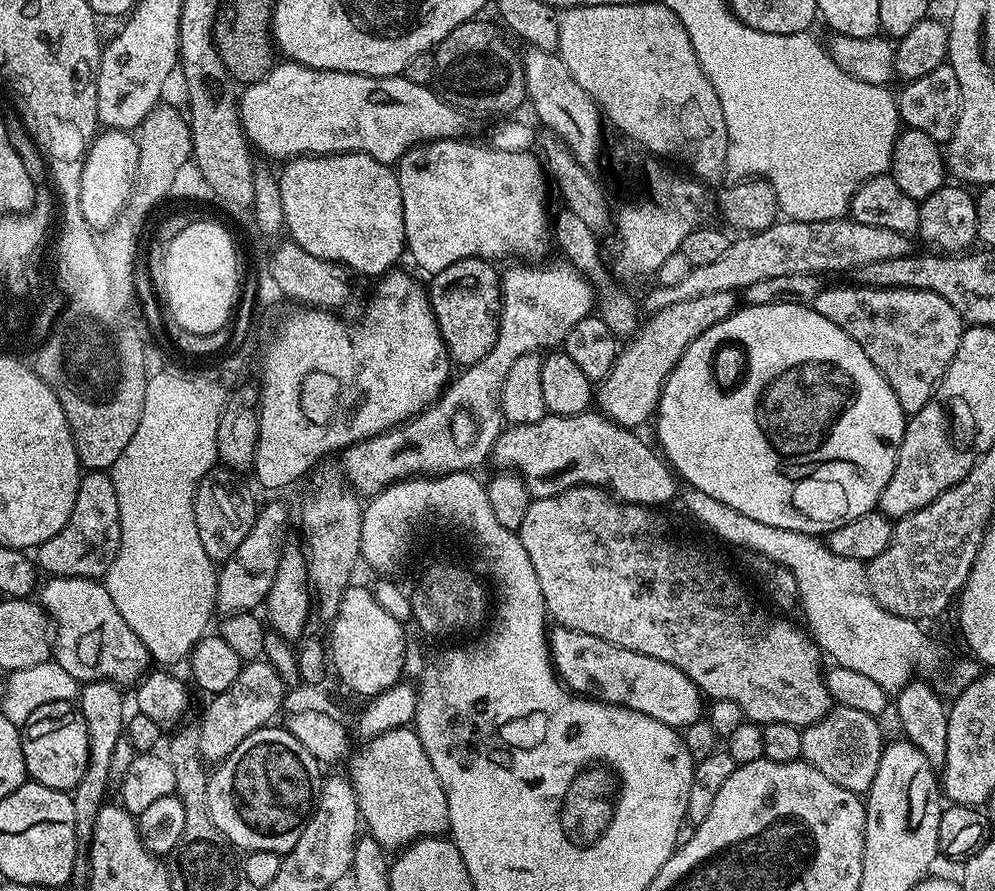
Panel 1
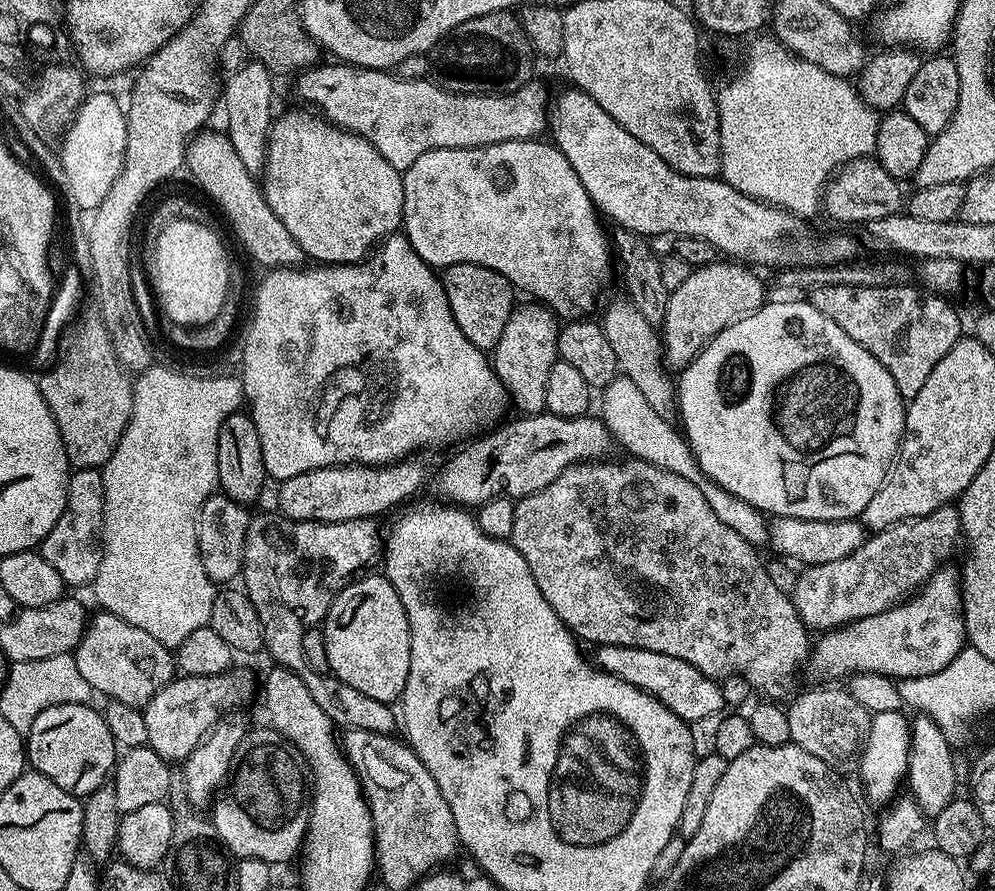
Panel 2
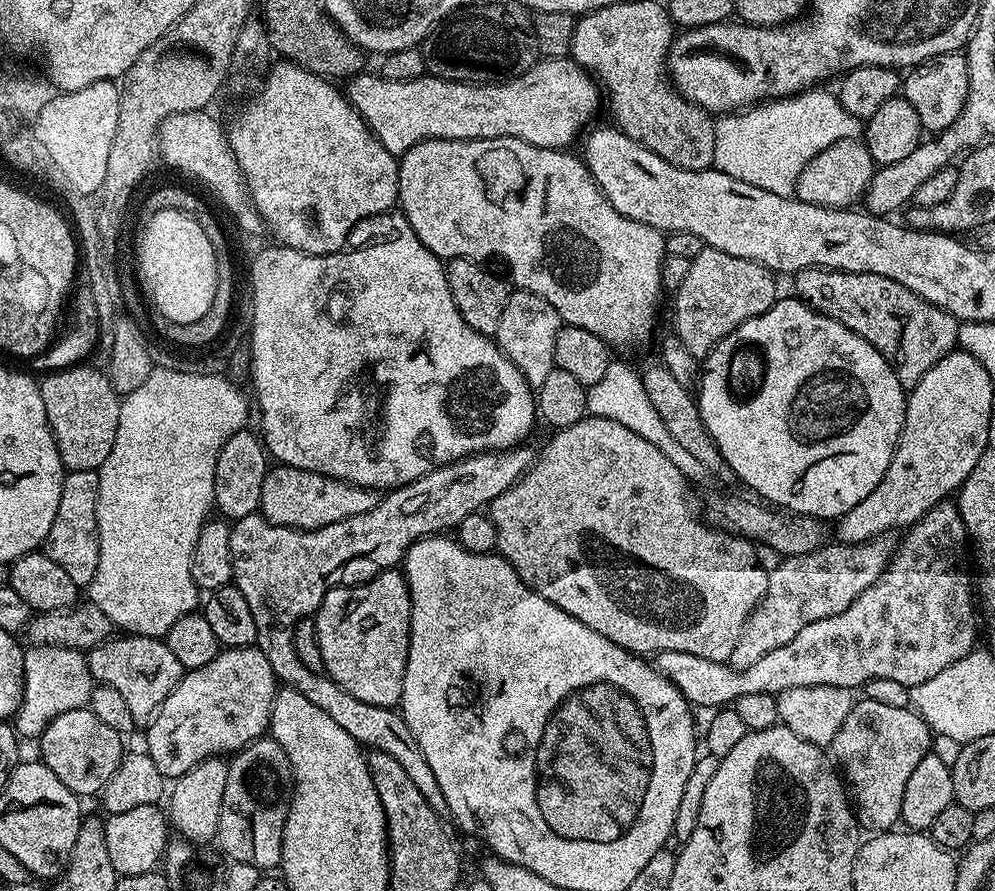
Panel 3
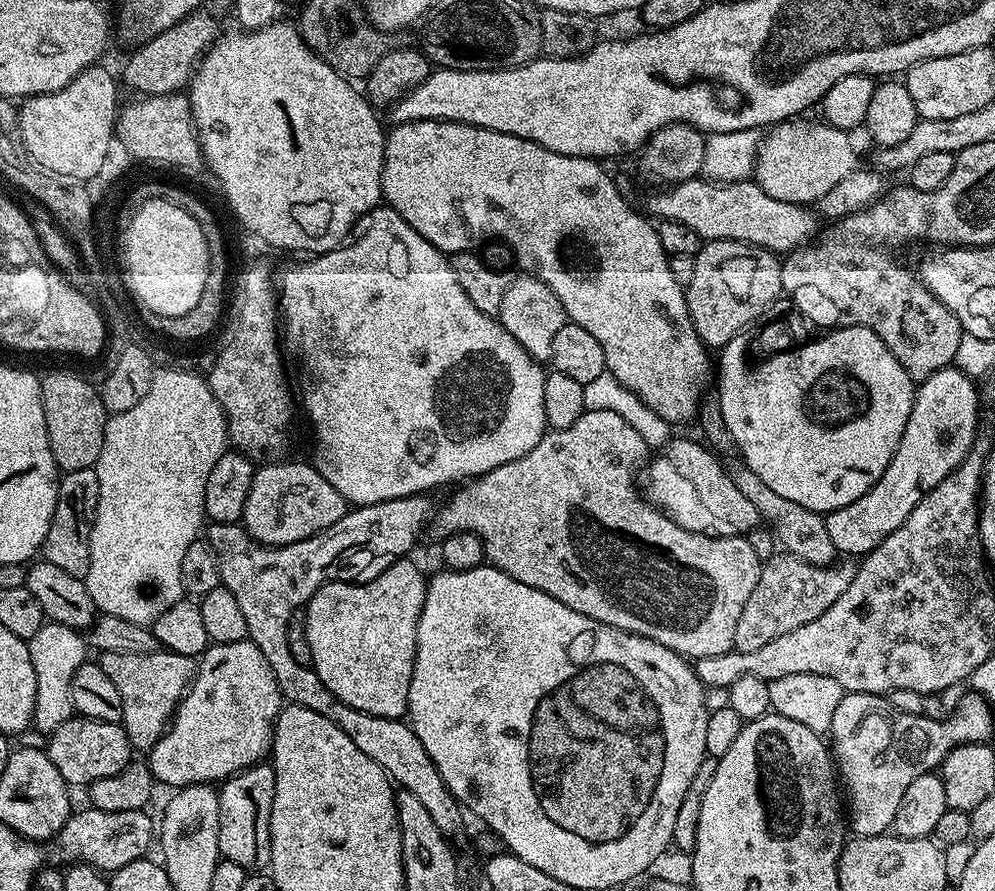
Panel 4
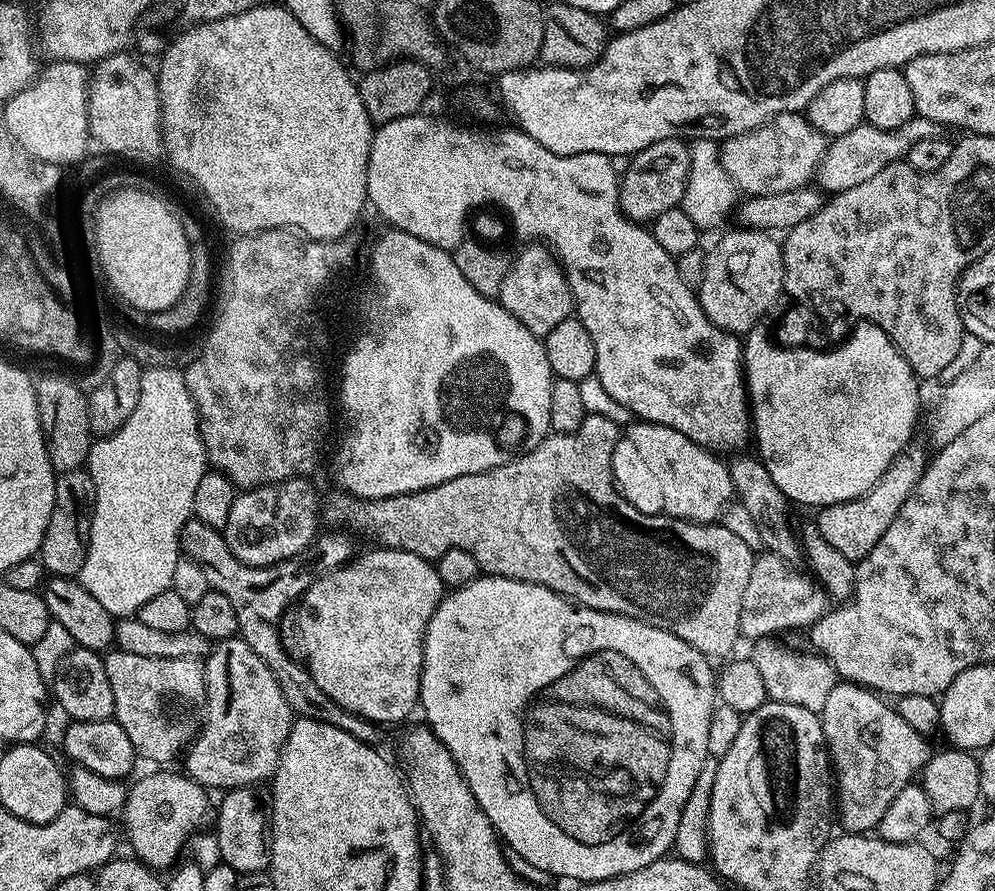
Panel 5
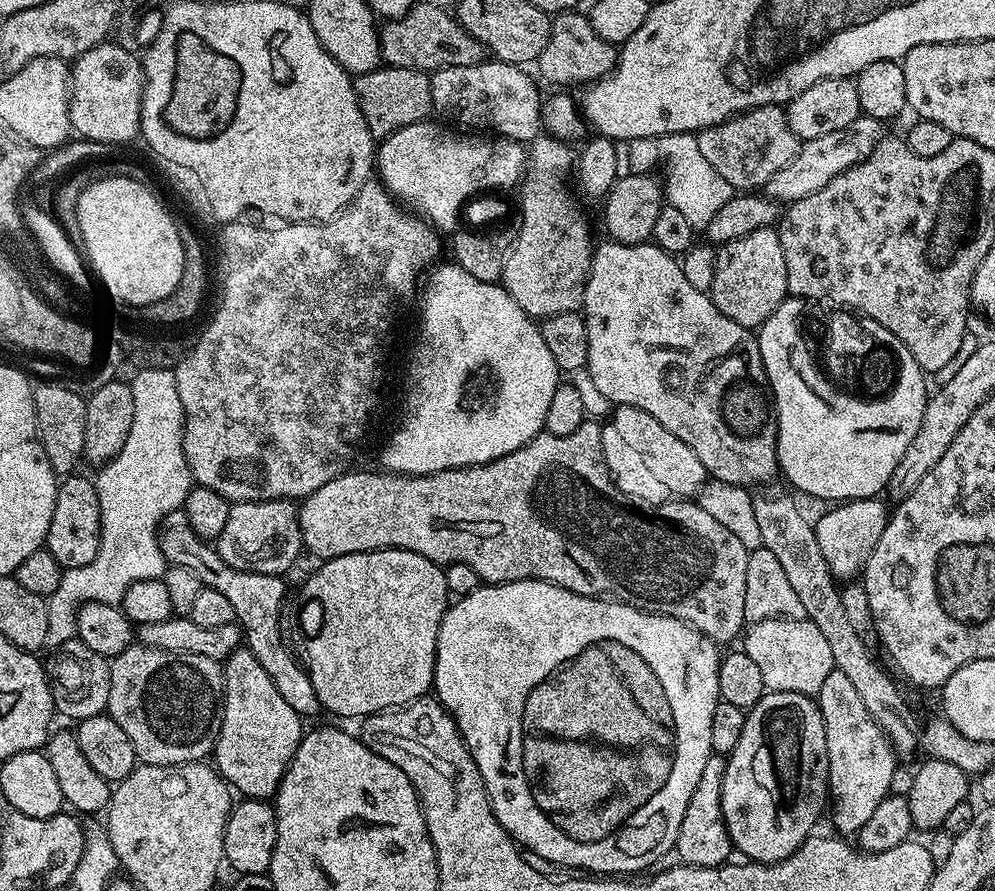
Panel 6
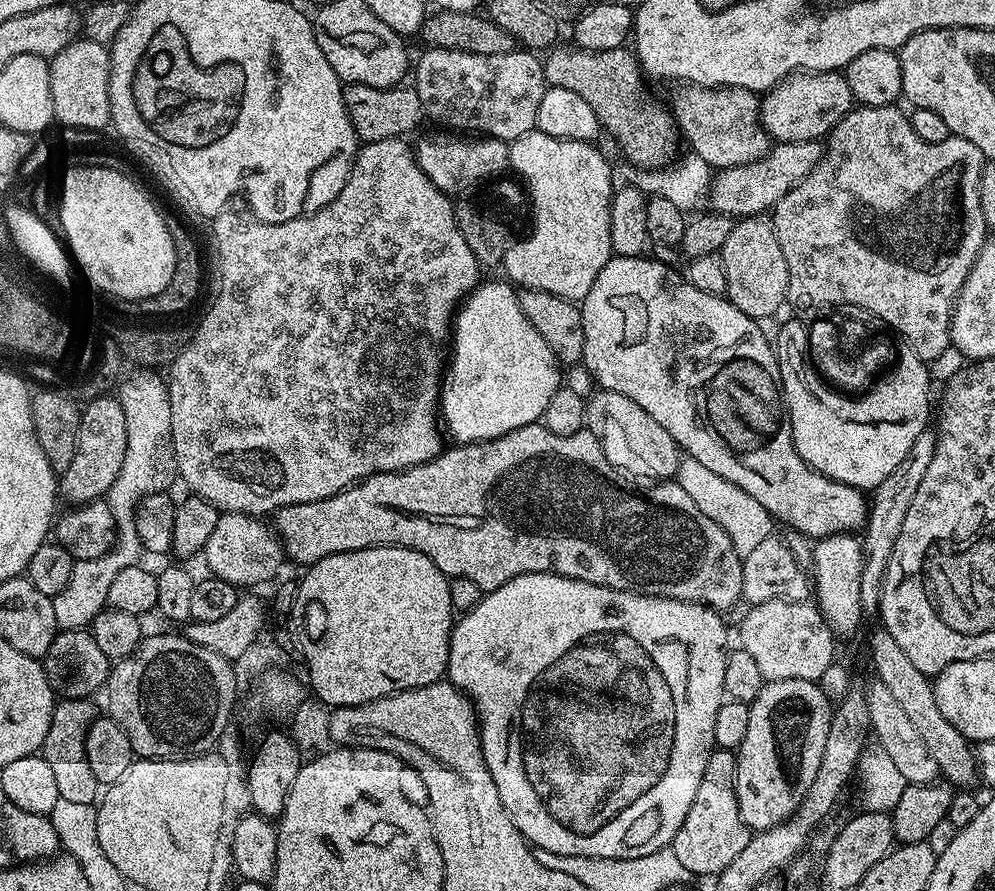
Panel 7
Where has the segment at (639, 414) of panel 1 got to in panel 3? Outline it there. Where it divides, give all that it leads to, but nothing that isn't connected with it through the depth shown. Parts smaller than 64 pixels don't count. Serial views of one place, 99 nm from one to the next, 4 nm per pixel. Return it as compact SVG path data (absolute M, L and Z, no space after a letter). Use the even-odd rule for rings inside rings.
M705 246L689 262L689 270L679 289L674 292L676 305L672 308L674 331L690 354L703 358L726 334L742 322L760 316L778 299L777 277L758 262L734 258L717 248Z

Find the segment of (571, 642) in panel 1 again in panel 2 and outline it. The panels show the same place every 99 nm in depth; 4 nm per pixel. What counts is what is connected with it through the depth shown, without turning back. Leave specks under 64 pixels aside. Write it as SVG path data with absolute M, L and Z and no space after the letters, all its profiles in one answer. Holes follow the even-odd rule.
M613 644L599 645L595 652L594 664L600 671L622 678L622 682L630 682L630 686L638 686L646 694L658 698L658 702L678 714L678 718L691 722L720 712L725 707L719 683L713 677L704 676L702 670L690 666L690 662L682 662L682 658L670 658L670 654L658 654L654 650Z

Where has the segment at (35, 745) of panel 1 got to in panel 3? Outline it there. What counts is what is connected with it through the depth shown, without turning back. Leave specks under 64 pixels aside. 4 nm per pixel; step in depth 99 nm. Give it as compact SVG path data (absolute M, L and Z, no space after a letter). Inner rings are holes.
M79 708L69 710L67 714L58 714L58 718L46 726L38 741L38 756L75 796L95 797L104 791L106 782L114 778L114 770L118 770L120 761L126 755L126 747L120 740L123 740L121 733L110 730L110 726L101 722L91 708Z

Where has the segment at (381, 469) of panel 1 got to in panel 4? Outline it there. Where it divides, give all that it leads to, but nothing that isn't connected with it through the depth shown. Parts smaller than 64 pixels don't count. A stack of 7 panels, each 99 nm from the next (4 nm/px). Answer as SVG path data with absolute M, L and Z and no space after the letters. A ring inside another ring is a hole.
M264 462L252 473L250 482L250 494L246 494L246 506L244 507L243 526L259 544L268 544L272 548L286 546L294 542L302 542L311 536L317 536L319 532L325 532L334 522L338 522L350 511L347 500L318 474L318 470L311 463L304 464L276 464L280 462Z

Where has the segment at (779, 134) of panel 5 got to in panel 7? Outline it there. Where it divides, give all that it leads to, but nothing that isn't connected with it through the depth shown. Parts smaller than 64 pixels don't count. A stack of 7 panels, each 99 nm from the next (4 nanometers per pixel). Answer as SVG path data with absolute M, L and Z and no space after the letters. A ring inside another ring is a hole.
M680 86L670 111L687 147L713 170L761 160L770 151L768 131L760 124L761 97L745 88Z

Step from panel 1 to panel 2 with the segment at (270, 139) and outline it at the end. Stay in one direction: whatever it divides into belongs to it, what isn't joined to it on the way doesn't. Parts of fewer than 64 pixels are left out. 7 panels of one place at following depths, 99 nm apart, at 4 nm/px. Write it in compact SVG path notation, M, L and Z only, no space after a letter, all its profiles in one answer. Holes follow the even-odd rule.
M343 62L317 63L299 73L296 92L317 113L323 115L329 124L344 128L369 140L399 172L414 166L422 154L439 148L481 148L498 142L515 140L535 140L545 135L550 124L550 95L536 78L528 81L516 92L506 92L494 96L451 92L440 87L431 79L403 80L391 71L378 68L360 68L357 64Z

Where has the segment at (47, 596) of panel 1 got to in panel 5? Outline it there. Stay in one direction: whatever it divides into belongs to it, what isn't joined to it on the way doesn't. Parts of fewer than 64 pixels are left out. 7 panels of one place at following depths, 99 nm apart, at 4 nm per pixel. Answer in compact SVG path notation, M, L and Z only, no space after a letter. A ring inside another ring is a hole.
M112 650L104 656L106 678L110 678L110 690L114 690L115 719L126 730L130 743L141 761L153 760L153 765L164 766L167 760L181 755L196 739L206 702L206 674L200 660L190 658L141 658L139 654L126 654Z

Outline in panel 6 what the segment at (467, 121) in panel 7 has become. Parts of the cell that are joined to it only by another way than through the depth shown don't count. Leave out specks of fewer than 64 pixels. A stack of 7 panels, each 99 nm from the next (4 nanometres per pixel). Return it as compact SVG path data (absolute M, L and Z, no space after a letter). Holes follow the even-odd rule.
M495 58L485 59L478 66L440 68L429 77L433 107L454 120L453 123L467 126L473 131L499 134L507 136L509 140L531 142L542 132L542 95L536 89L537 81L532 81L524 72L527 71L521 65L507 64Z

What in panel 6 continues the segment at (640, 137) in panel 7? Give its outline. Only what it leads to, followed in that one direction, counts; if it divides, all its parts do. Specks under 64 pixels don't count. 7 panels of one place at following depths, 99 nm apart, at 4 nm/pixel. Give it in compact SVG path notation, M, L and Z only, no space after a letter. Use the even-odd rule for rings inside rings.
M573 10L571 12L560 12L557 16L551 17L551 21L550 38L546 42L546 50L542 50L538 61L541 76L539 76L539 79L541 81L544 79L549 80L552 84L560 84L556 86L568 86L564 84L587 86L597 80L603 80L615 68L618 55L617 45L598 38L598 34L594 34L594 26L590 26L588 17L583 11Z

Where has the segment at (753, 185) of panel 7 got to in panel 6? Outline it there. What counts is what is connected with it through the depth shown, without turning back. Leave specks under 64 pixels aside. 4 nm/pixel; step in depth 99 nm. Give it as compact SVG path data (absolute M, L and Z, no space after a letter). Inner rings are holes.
M861 114L850 126L842 130L833 130L831 134L822 134L822 138L803 141L799 153L774 178L770 178L764 185L762 192L768 199L787 206L793 200L801 200L814 190L822 190L828 182L838 174L850 170L856 164L860 164L871 152L885 139L885 125L879 120Z

